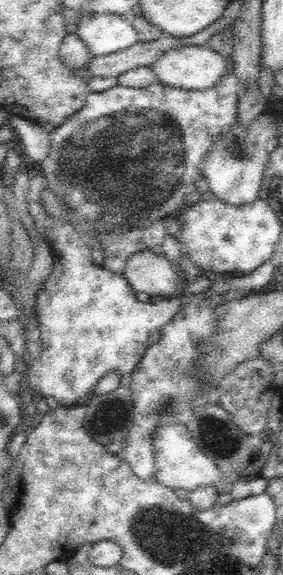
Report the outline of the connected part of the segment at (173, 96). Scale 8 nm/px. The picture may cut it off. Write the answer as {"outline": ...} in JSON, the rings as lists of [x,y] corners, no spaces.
{"outline":[[[226,71],[226,73],[216,83],[212,84],[212,87],[207,87],[203,90],[185,90],[178,87],[170,87],[164,85],[158,81],[152,82],[143,88],[124,87],[120,84],[116,84],[114,87],[107,89],[106,91],[100,91],[89,93],[84,102],[84,107],[80,108],[72,118],[69,118],[64,124],[56,128],[50,133],[50,156],[42,164],[42,171],[46,180],[48,180],[48,186],[50,191],[54,192],[58,199],[60,199],[64,208],[68,211],[65,219],[57,219],[53,217],[54,225],[52,225],[52,232],[54,237],[50,239],[50,245],[52,246],[52,252],[54,252],[55,265],[50,277],[36,294],[36,316],[38,320],[38,327],[40,328],[40,339],[42,344],[42,351],[40,355],[33,360],[26,361],[22,365],[22,372],[24,379],[28,381],[29,387],[32,389],[32,393],[36,398],[54,397],[58,403],[62,406],[82,405],[91,399],[94,395],[94,387],[96,383],[104,377],[105,374],[116,371],[124,377],[124,375],[131,375],[132,371],[142,356],[148,349],[148,335],[153,329],[162,329],[174,315],[178,313],[178,310],[182,307],[182,294],[177,292],[171,296],[165,297],[165,299],[159,302],[142,302],[134,296],[135,291],[130,287],[128,281],[122,275],[116,275],[113,272],[103,266],[94,265],[91,258],[91,246],[90,232],[94,229],[98,231],[107,231],[108,229],[120,229],[131,230],[134,228],[148,227],[154,220],[167,219],[168,217],[176,216],[187,205],[184,199],[186,196],[194,192],[196,189],[194,182],[202,177],[202,165],[204,165],[204,151],[212,145],[212,141],[216,139],[219,134],[232,131],[232,127],[236,125],[238,121],[238,92],[241,88],[240,80],[238,76],[232,71]]]}

